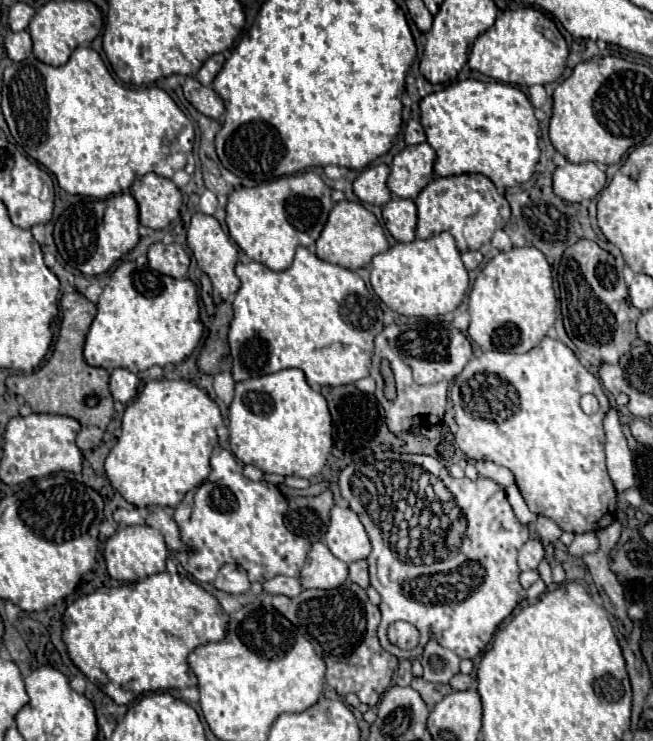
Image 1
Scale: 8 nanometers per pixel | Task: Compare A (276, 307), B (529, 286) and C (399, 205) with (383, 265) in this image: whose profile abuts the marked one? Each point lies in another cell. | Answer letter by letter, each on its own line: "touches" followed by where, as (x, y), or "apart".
A: touches (377, 296)
B: touches (467, 294)
C: touches (408, 241)

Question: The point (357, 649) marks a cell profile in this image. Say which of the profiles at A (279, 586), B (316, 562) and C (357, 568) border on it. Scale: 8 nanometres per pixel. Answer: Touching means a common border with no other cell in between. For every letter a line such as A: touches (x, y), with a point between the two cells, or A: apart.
A: touches (287, 595)
B: touches (326, 589)
C: touches (357, 584)

